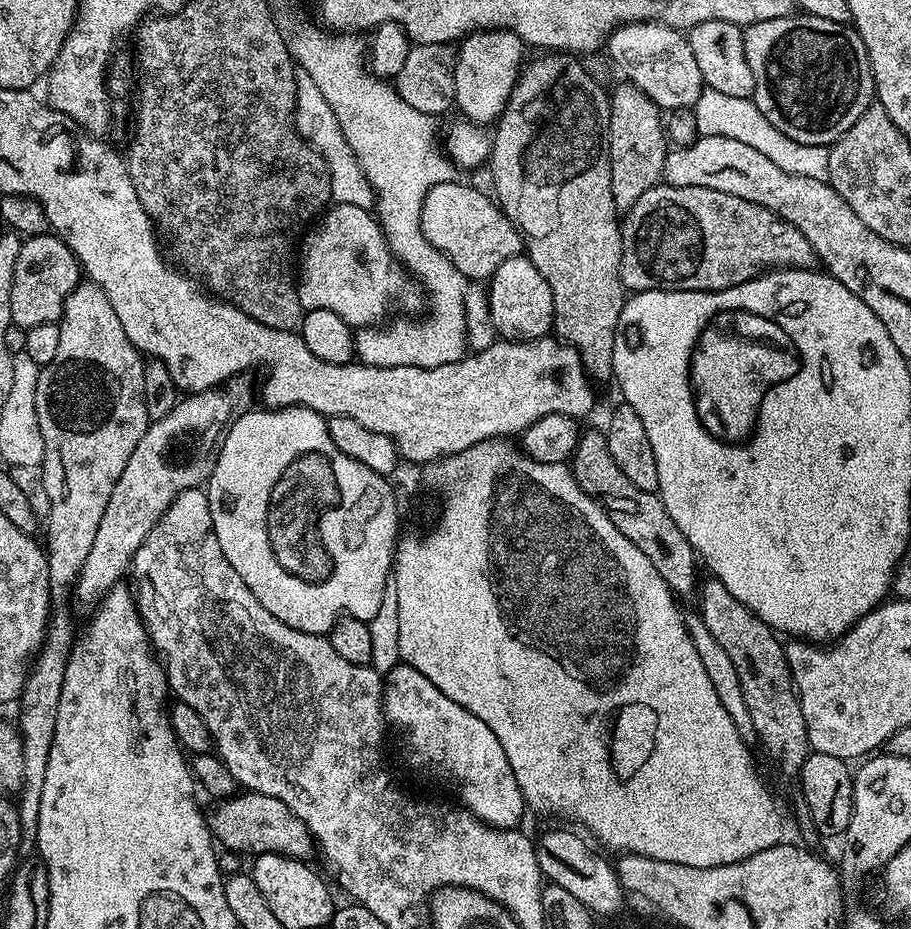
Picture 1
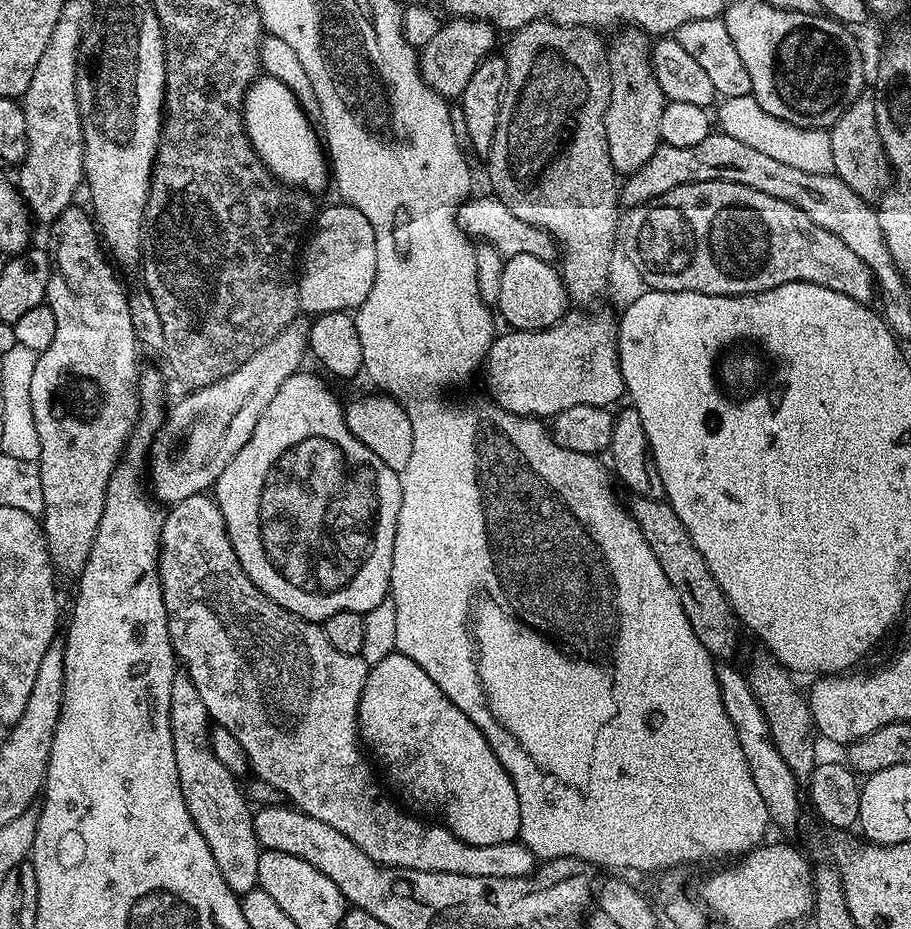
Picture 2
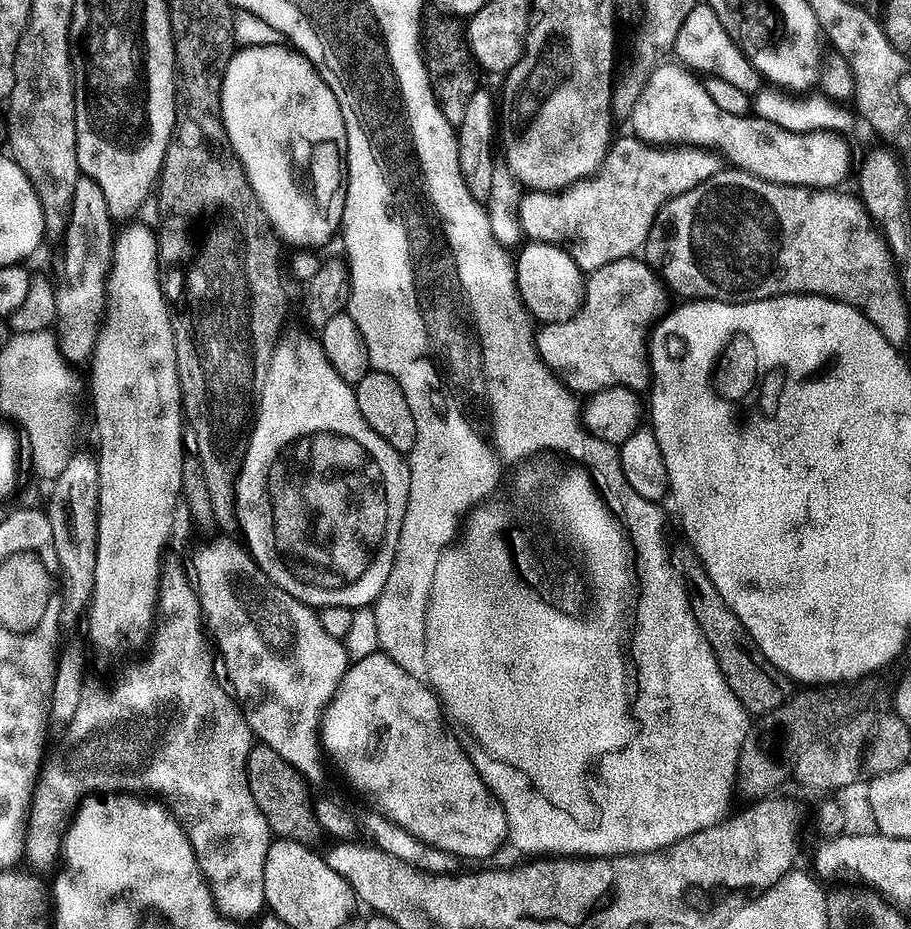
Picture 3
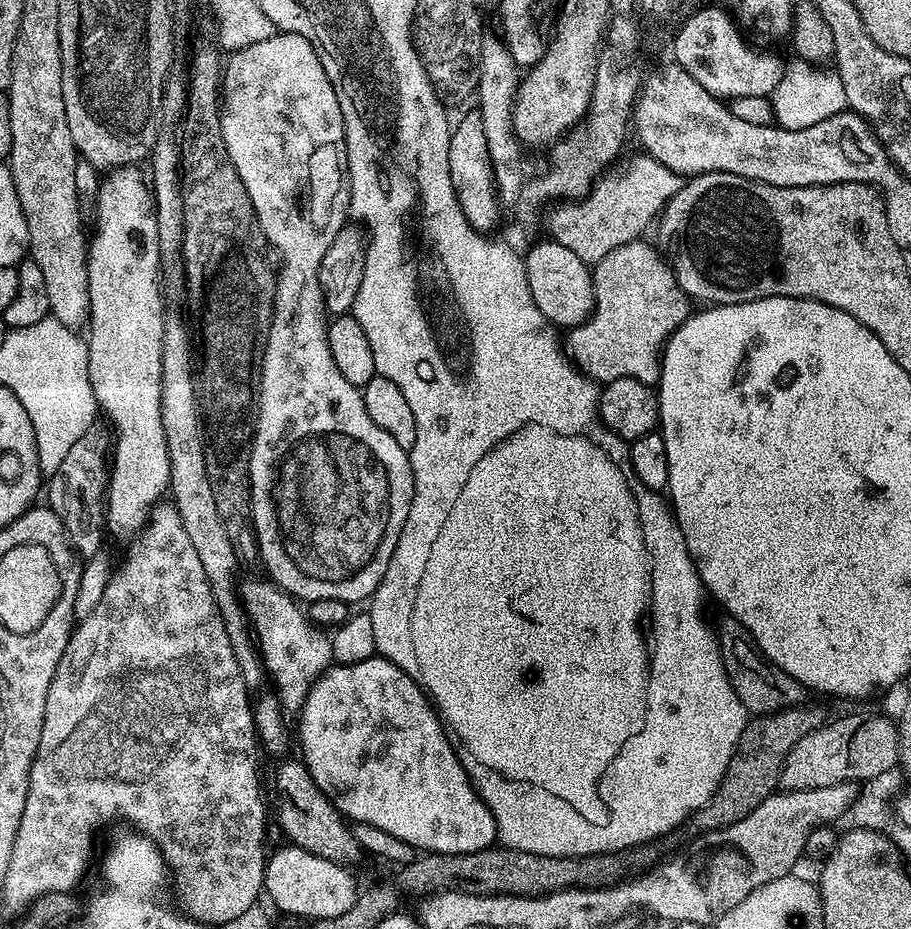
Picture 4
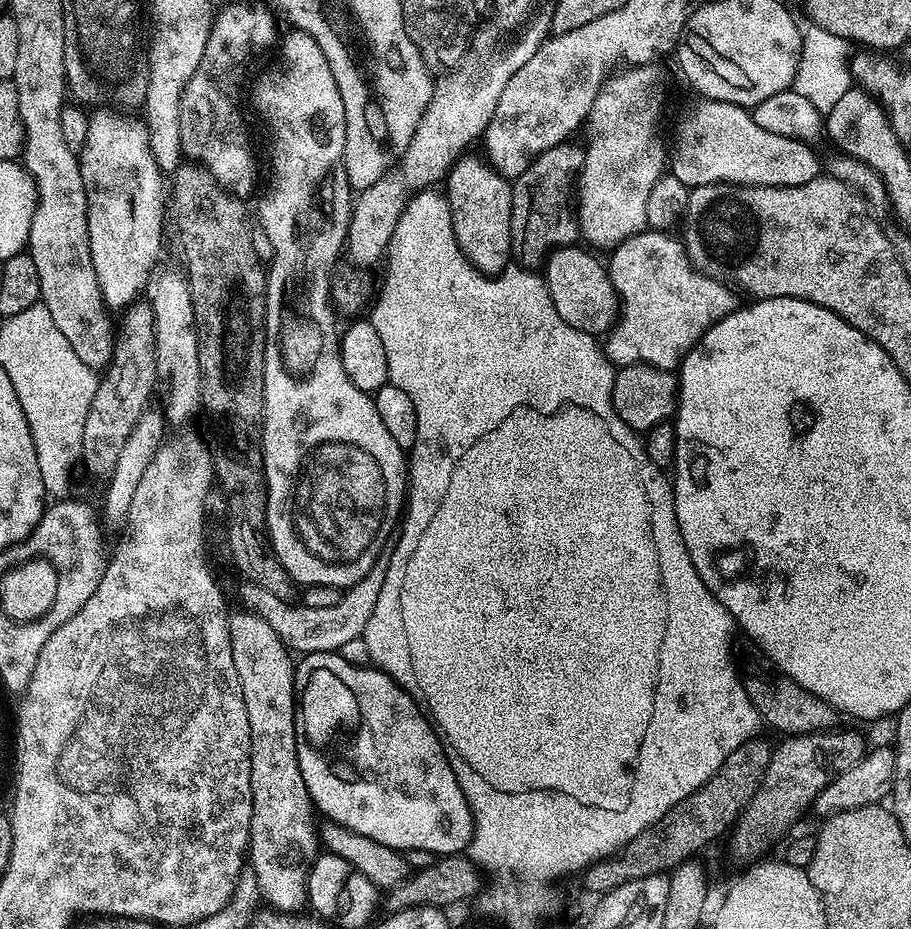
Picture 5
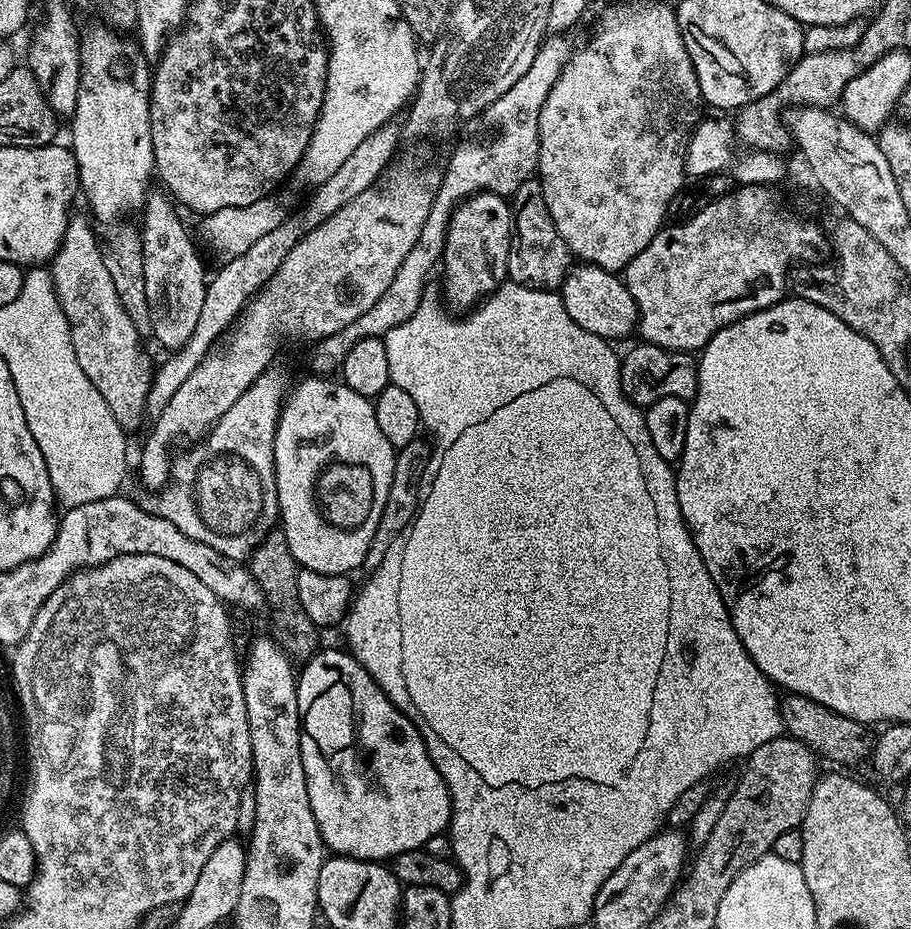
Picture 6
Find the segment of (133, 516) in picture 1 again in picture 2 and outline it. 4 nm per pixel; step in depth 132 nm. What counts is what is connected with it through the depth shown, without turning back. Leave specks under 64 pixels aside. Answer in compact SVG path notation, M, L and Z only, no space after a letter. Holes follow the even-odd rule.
M307 319L292 320L274 339L266 342L254 354L250 354L250 358L246 358L246 362L242 362L238 370L226 374L210 386L191 389L172 409L167 409L166 419L160 425L160 431L152 441L150 449L150 488L161 505L171 506L191 496L199 496L215 485L222 470L230 466L234 454L238 454L238 450L242 450L242 446L246 446L246 442L252 437L258 418L262 418L266 406L270 406L271 400L274 399L274 394L282 390L282 382L301 371L303 364L300 363L303 362L304 356L306 360L308 352L309 327Z

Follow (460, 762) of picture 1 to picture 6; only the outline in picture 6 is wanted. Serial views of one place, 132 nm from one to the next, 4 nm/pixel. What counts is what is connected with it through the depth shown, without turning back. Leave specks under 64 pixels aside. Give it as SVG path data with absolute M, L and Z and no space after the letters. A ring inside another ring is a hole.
M325 647L317 651L299 669L296 681L298 694L298 710L300 711L300 749L302 750L302 770L306 770L306 790L310 794L310 810L314 810L314 822L318 822L318 830L324 839L325 849L338 856L351 856L354 860L370 860L388 862L406 850L424 848L428 839L443 833L452 822L452 799L448 793L442 774L434 766L428 756L428 745L416 728L416 721L410 719L374 682L372 675L352 657L347 650L339 652L336 648Z

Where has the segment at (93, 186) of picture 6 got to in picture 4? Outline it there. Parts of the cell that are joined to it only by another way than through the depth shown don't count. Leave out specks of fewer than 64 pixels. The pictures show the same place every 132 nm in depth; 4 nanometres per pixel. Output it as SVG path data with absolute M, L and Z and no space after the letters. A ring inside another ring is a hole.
M123 166L113 168L100 181L100 190L94 197L96 203L96 233L91 233L90 245L88 248L88 293L90 294L90 310L88 311L88 322L86 325L86 343L88 345L88 373L92 382L92 389L96 395L97 405L108 412L116 426L114 431L114 455L110 460L110 479L108 481L106 497L106 524L116 532L137 533L143 527L147 514L157 503L164 492L169 491L170 485L170 458L166 450L166 434L162 426L162 338L164 337L164 300L160 297L160 276L162 280L162 269L160 267L160 251L158 250L158 226L156 225L156 208L152 205L152 190L149 181L140 173L141 169L136 166Z

